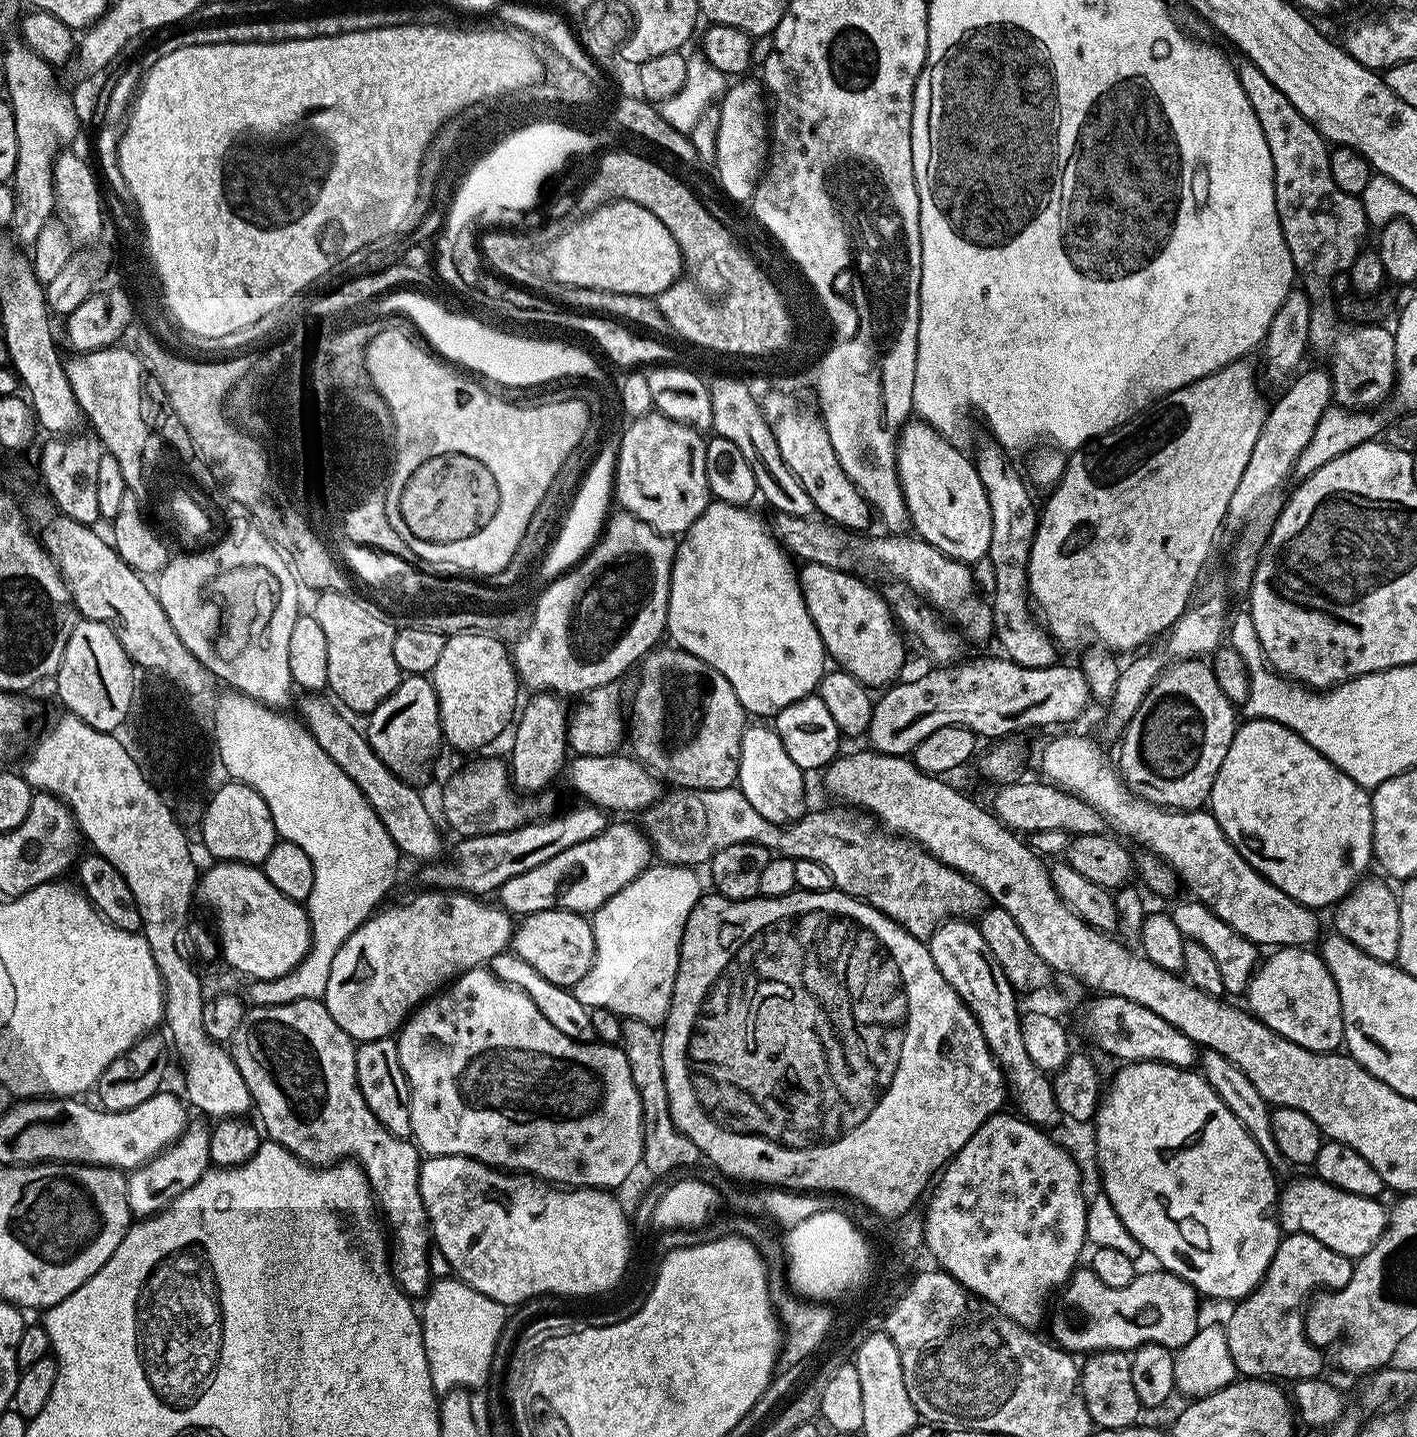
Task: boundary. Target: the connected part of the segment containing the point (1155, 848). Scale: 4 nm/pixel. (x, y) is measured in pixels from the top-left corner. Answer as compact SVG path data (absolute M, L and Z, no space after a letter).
M1056 736L1046 741L1040 752L1040 772L1047 783L1090 802L1111 827L1113 824L1121 832L1116 831L1121 837L1137 840L1147 851L1168 861L1179 883L1183 887L1185 884L1195 899L1250 943L1303 948L1321 939L1320 920L1316 917L1319 915L1258 874L1258 870L1234 850L1226 834L1222 834L1211 811L1182 812L1140 800L1124 785L1113 761L1112 764L1108 761L1107 754L1094 741L1084 736Z

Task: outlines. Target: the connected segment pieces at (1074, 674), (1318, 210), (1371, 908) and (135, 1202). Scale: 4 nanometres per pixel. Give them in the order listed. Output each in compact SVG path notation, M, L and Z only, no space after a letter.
M984 656L981 660L965 659L947 666L932 666L925 676L920 676L917 680L908 680L905 684L893 683L883 693L885 696L881 700L879 697L872 705L872 717L866 733L866 740L872 743L869 744L871 751L881 752L889 758L904 758L916 749L922 738L934 734L934 730L942 730L942 726L962 726L975 732L980 738L1008 738L1016 734L1012 732L1020 732L1023 728L1068 724L1087 710L1090 693L1083 670L1079 666L1072 665L1071 668L1068 664L1057 662L1045 668L1027 668L996 656Z
M1241 59L1239 63L1235 65L1235 70L1242 82L1242 90L1246 90L1246 98L1250 98L1250 106L1254 106L1254 114L1262 126L1266 146L1270 146L1270 158L1274 162L1276 209L1297 273L1302 270L1316 272L1316 276L1339 276L1347 273L1365 247L1364 235L1370 231L1361 197L1338 190L1330 174L1329 145L1318 134L1318 130L1314 130L1314 126L1310 126L1310 122L1306 122L1306 118L1302 118L1302 114L1294 110L1294 102L1290 102L1290 98L1286 98L1286 94L1282 94L1282 90L1278 90L1278 86L1274 86L1274 82L1270 82L1270 78L1266 78L1266 74L1258 70L1258 66L1246 59Z
M1361 879L1360 883L1335 905L1335 931L1345 936L1358 950L1362 950L1370 958L1378 958L1387 964L1398 958L1398 938L1400 937L1400 919L1398 906L1400 905L1397 893L1391 883L1383 884L1380 880Z
M189 1123L188 1129L166 1150L162 1150L150 1162L141 1168L131 1169L127 1173L126 1202L129 1213L136 1218L156 1216L166 1210L178 1198L178 1194L186 1194L202 1174L206 1174L212 1164L210 1158L210 1138L212 1128L209 1125Z

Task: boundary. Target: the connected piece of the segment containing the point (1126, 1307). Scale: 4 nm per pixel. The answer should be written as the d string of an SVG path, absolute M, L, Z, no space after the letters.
M1080 1266L1073 1272L1068 1283L1059 1289L1050 1308L1050 1324L1052 1320L1052 1336L1059 1347L1073 1354L1091 1354L1094 1352L1126 1352L1142 1347L1144 1344L1161 1344L1173 1350L1179 1350L1190 1342L1202 1327L1200 1312L1196 1309L1198 1293L1182 1278L1173 1272L1155 1270L1141 1271L1125 1288L1111 1288L1092 1272L1091 1267Z

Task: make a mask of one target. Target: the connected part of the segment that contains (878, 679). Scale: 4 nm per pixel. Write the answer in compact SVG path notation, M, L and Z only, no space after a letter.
M817 563L804 564L798 575L806 610L810 610L831 663L833 660L837 669L849 672L870 690L891 685L904 668L906 641L883 595L859 580L859 575Z

